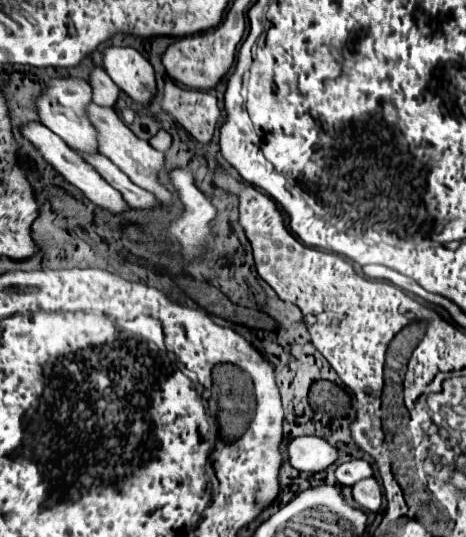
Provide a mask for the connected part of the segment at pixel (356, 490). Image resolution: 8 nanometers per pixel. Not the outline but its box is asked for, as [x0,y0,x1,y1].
[352,479,382,511]

